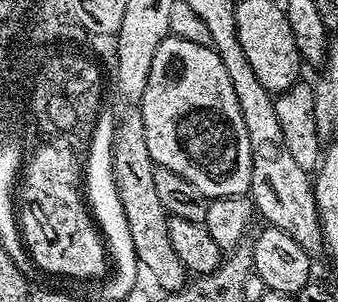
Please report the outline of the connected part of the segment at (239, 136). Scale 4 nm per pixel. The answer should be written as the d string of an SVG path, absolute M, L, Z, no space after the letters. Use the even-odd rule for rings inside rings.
M168 35L161 47L157 47L157 55L153 55L141 112L145 143L149 143L149 155L158 168L177 171L181 179L189 179L209 199L244 195L250 190L251 152L245 119L241 119L241 107L237 107L237 95L233 95L233 83L229 83L225 63L221 63L210 44Z

